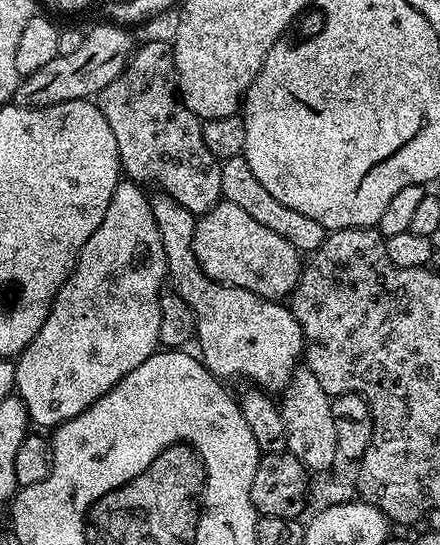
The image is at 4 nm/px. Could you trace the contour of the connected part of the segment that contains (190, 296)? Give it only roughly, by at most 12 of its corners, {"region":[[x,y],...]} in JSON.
{"region":[[194,214],[152,217],[202,364],[281,392],[304,355],[289,306],[209,279]]}

